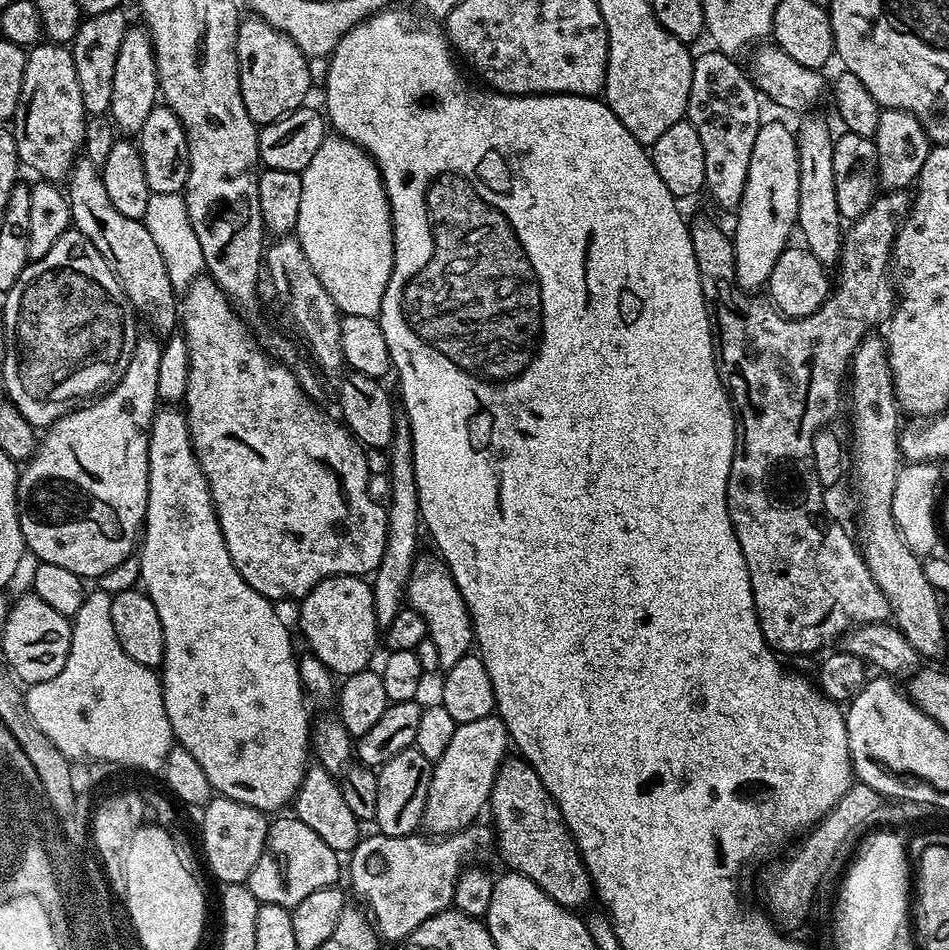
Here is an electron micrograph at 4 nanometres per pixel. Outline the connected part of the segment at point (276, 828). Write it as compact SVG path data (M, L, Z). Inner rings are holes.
M295 814L284 815L276 818L281 818L281 820L273 819L269 823L262 858L258 858L258 866L254 866L254 870L246 883L248 889L260 904L273 904L291 910L298 906L298 902L302 902L302 898L314 894L314 890L333 887L339 881L336 880L339 876L341 879L342 860L335 850L330 846L326 846L326 842L322 842L322 838L318 838L318 834L314 834L314 830L310 830L310 826L306 826L306 822L302 822Z

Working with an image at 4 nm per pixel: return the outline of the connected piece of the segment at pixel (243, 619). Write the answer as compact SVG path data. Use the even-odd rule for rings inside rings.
M176 406L161 407L152 419L152 429L148 435L148 504L144 507L142 543L139 545L138 555L141 560L139 583L143 591L147 592L150 602L154 602L154 610L158 610L158 622L162 622L164 635L162 687L166 718L170 718L175 743L189 751L191 757L202 766L213 793L242 802L246 806L254 806L265 814L279 813L284 810L279 808L284 808L287 804L289 807L295 801L302 778L310 767L308 761L308 758L310 760L310 717L308 718L308 708L304 705L306 693L304 684L300 680L298 652L292 649L292 636L288 633L283 618L276 613L277 605L262 594L258 594L258 590L250 587L242 578L242 574L238 574L226 550L226 542L222 538L222 530L216 517L216 507L212 504L210 486L202 474L202 466L192 449L187 415Z

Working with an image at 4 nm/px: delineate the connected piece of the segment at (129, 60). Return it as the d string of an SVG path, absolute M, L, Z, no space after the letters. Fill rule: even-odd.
M130 26L122 38L122 46L118 49L118 62L114 62L114 90L110 94L108 112L113 124L121 133L139 134L142 122L150 114L150 110L158 107L160 96L160 79L156 69L156 55L148 29L143 26Z

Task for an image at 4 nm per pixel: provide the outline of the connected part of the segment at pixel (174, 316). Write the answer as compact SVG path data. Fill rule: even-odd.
M81 155L70 170L66 181L66 197L69 214L75 231L82 233L106 258L112 273L120 280L122 290L128 303L141 317L148 319L153 333L172 334L178 328L178 294L170 286L170 278L166 274L166 262L162 262L162 254L150 230L146 230L143 219L126 218L116 210L101 176L101 169L90 162L90 158Z

